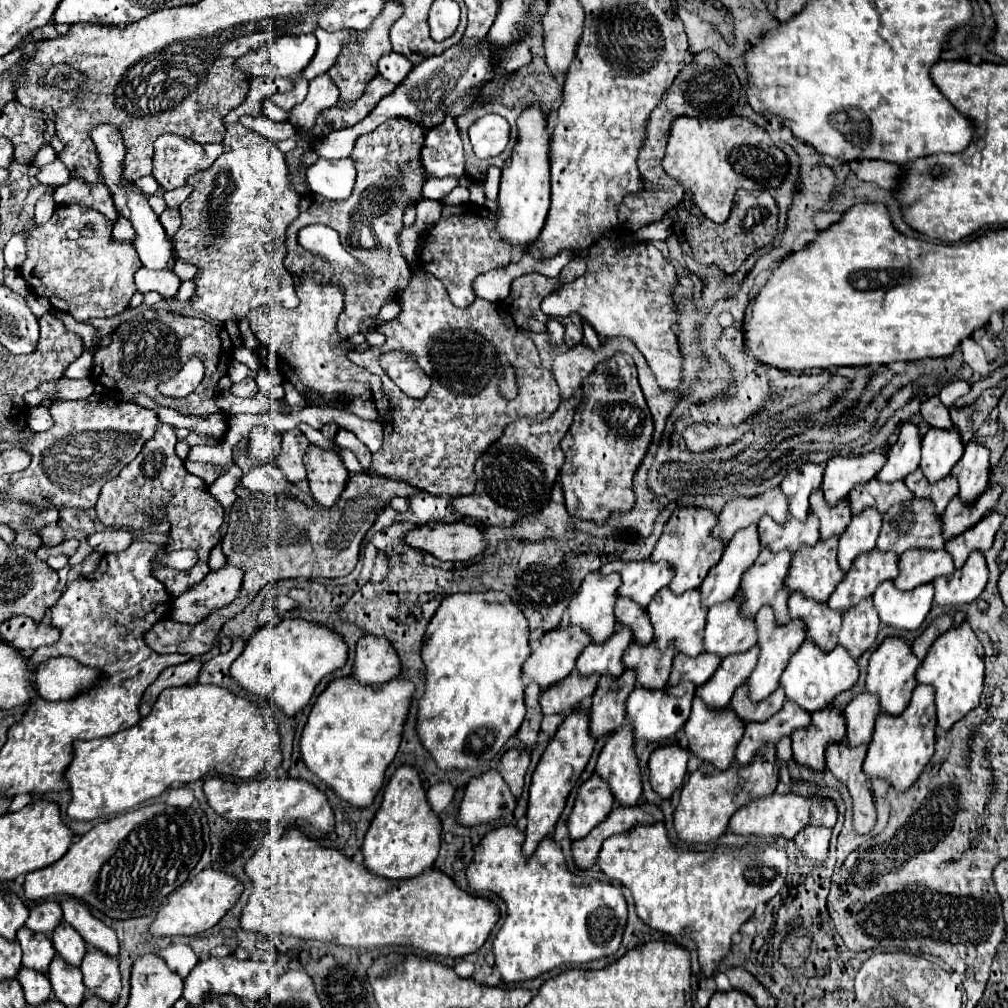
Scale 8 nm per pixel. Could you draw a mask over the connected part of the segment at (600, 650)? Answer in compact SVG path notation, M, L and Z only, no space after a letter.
M617 629L605 645L587 645L577 659L577 671L581 675L613 675L619 677L625 671L621 661L629 641L629 629Z

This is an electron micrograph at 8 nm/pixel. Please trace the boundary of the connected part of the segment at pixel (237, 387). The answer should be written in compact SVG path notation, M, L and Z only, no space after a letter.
M251 377L243 379L241 383L235 383L235 385L231 385L231 389L229 389L229 393L231 393L231 395L235 395L235 397L241 397L241 399L255 397L255 395L257 395L257 391L259 391L259 387L257 387L255 379L251 379Z

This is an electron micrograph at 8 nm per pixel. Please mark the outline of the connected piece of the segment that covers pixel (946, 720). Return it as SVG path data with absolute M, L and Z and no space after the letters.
M965 621L961 625L947 629L929 647L927 657L917 669L917 681L935 687L937 719L939 719L941 731L947 731L953 723L963 719L969 711L979 707L979 697L983 691L983 677L985 677L983 657L985 657L983 645L973 633L973 629L969 629L969 623Z

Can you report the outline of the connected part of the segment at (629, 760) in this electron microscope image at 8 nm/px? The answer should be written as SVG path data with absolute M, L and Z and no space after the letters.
M627 723L609 737L597 761L597 773L611 785L621 805L635 805L641 797L641 771L633 745L633 729Z

